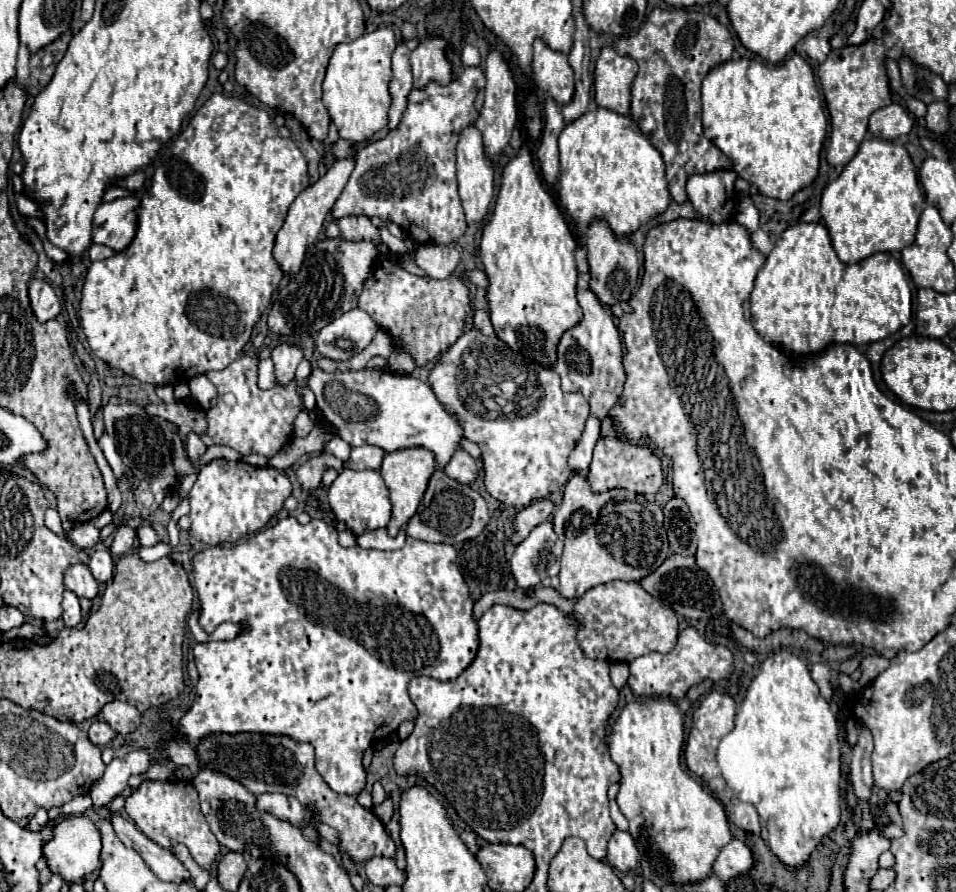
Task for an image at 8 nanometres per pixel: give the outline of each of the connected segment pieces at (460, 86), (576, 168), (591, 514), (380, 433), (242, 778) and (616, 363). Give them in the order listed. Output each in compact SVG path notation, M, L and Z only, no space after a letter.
M467 67L461 77L453 79L449 85L439 85L437 81L429 81L423 89L411 89L411 97L407 97L407 113L403 113L403 121L387 133L387 137L379 141L369 141L361 149L355 149L355 145L347 139L337 139L331 145L331 153L335 159L353 157L355 169L351 171L351 177L347 185L343 187L343 193L339 195L339 201L335 201L331 215L335 221L347 215L367 215L367 217L379 217L385 221L397 223L407 237L417 239L427 245L449 245L457 241L465 229L465 213L459 201L457 193L457 177L455 177L455 147L459 143L459 133L473 125L477 119L477 109L473 107L477 91L485 85L485 75L481 67Z
M597 107L595 111L585 113L577 121L569 123L559 135L559 155L561 155L561 173L559 173L559 201L565 207L567 215L581 227L587 229L591 221L607 221L615 237L621 241L635 233L643 223L659 217L671 203L671 195L665 181L665 163L661 153L649 143L641 133L639 125L625 115L619 115L609 109Z
M577 473L567 481L561 505L553 515L553 527L563 541L559 593L565 599L577 599L591 587L613 579L641 581L669 555L663 511L657 503L627 489L595 495L585 473Z
M315 369L309 377L309 389L317 397L317 407L323 411L341 439L351 447L375 445L389 451L425 447L433 451L439 467L451 461L455 449L461 449L463 429L441 407L431 387L413 375L393 375L391 371L361 369L353 373L325 373Z
M211 733L203 741L195 743L195 753L199 757L199 767L215 769L241 785L251 793L283 793L297 797L301 805L315 805L319 809L319 819L329 827L337 829L341 835L341 851L347 851L351 859L367 861L375 855L395 857L395 841L387 833L381 819L361 807L351 795L337 795L329 789L323 777L315 769L315 751L311 743L301 743L283 735L263 735L263 733Z
M585 289L577 293L577 299L583 309L583 321L573 329L569 329L561 339L557 347L555 371L561 377L561 389L565 393L583 393L583 397L591 405L591 415L603 421L623 391L623 383L625 383L623 343L613 323L611 311L597 301L595 293Z

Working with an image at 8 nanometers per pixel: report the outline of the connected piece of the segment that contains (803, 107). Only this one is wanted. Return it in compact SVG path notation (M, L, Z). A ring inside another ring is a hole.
M793 55L779 65L767 65L763 61L737 59L727 61L709 71L703 79L703 133L721 149L733 163L733 171L755 185L765 197L779 197L787 201L799 189L811 185L819 173L821 147L827 135L827 117L823 113L821 97L815 85L811 67L801 55Z

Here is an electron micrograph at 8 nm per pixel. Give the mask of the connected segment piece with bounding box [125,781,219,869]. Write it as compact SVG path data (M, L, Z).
M143 781L125 799L125 811L135 825L161 847L169 849L183 843L203 869L211 869L211 863L219 855L219 843L199 809L199 797L191 781Z

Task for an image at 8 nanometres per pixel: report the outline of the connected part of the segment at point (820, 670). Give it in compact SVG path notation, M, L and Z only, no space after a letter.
M815 663L813 667L811 667L811 677L813 677L813 681L819 685L819 689L821 689L821 695L829 701L831 699L831 695L833 695L833 689L831 689L831 681L829 681L829 667L825 665L825 663Z

